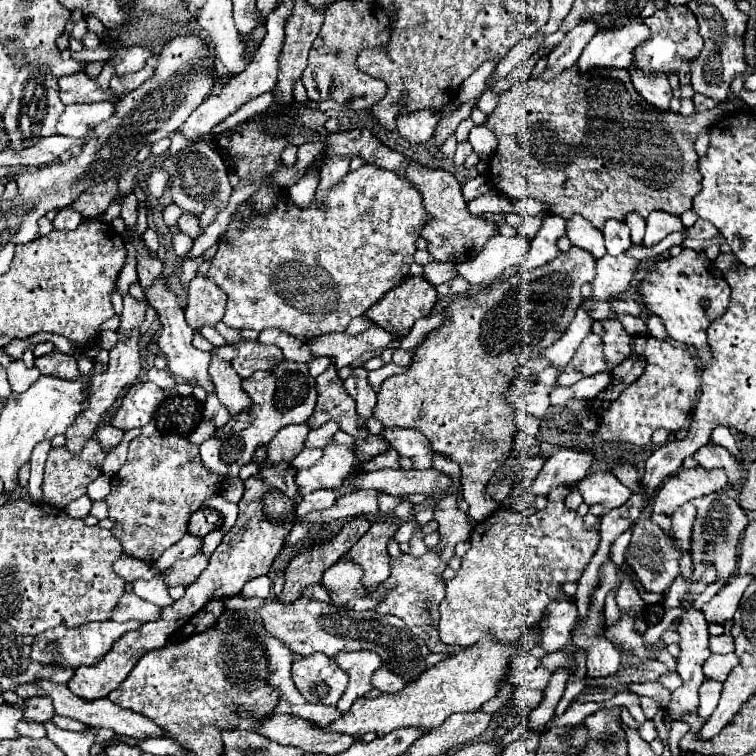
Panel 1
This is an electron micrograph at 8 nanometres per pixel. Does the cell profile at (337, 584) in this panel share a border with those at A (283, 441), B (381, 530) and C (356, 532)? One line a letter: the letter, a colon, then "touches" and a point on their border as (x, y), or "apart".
A: apart
B: touches (360, 571)
C: touches (329, 567)

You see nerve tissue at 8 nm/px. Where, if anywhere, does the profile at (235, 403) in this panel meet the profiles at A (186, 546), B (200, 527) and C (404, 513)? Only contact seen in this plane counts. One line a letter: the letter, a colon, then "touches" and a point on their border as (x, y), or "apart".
A: apart
B: apart
C: apart

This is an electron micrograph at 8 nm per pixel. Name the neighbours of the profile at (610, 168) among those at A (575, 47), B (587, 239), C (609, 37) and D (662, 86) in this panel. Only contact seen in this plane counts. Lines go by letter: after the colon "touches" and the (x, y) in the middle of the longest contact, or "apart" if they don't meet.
A: touches (561, 71)
B: touches (585, 218)
C: touches (600, 67)
D: touches (643, 97)

